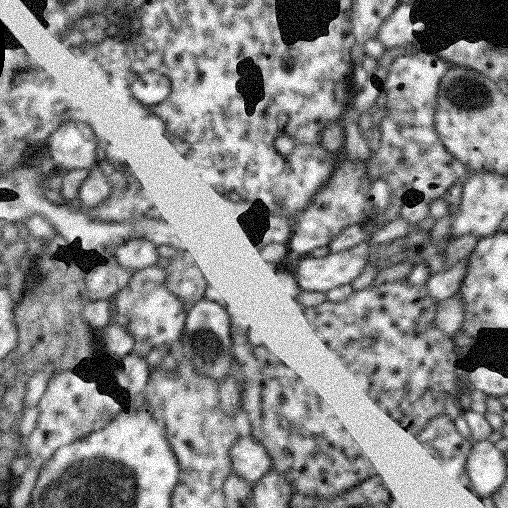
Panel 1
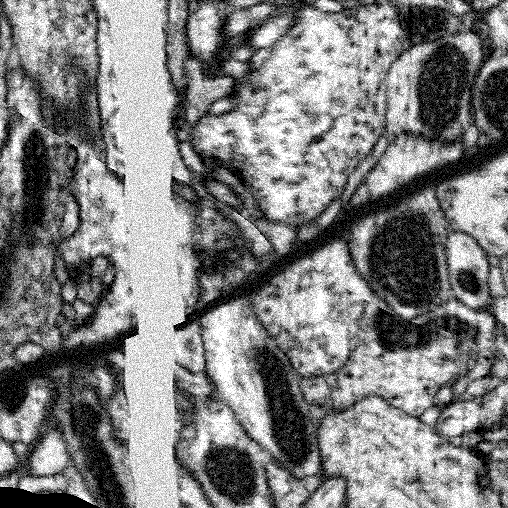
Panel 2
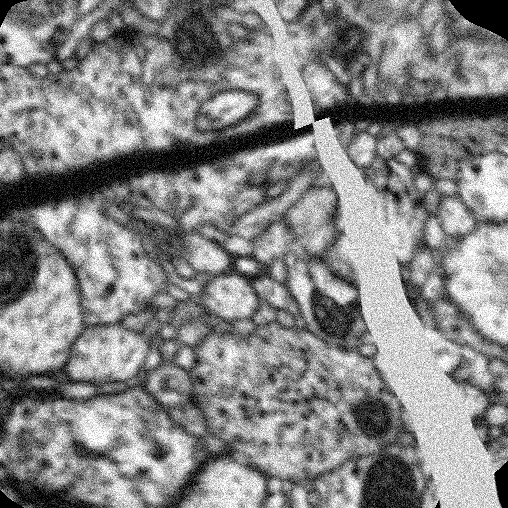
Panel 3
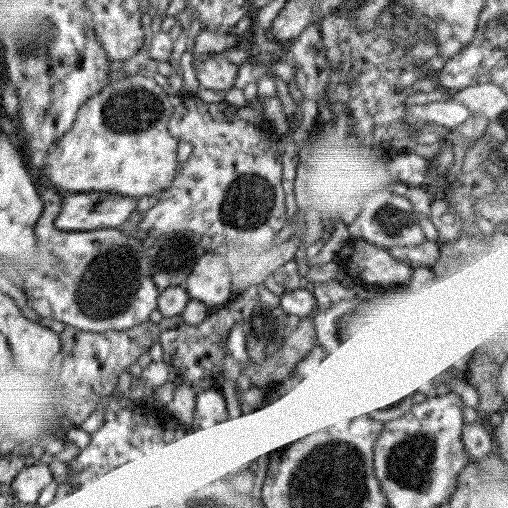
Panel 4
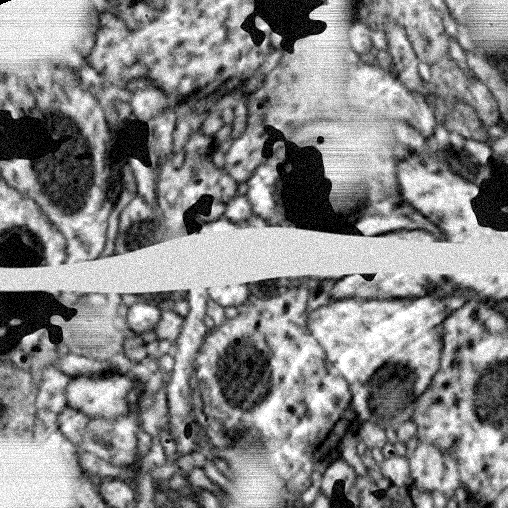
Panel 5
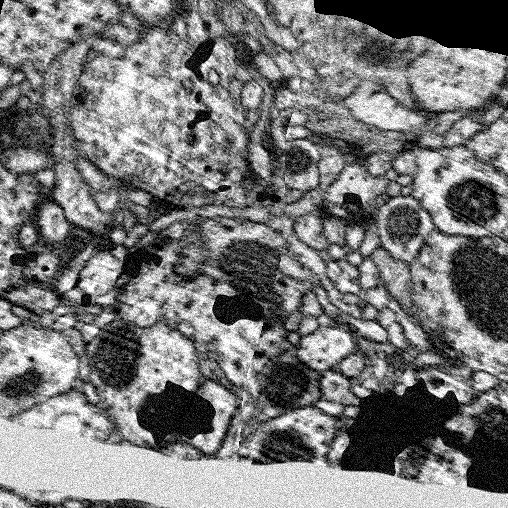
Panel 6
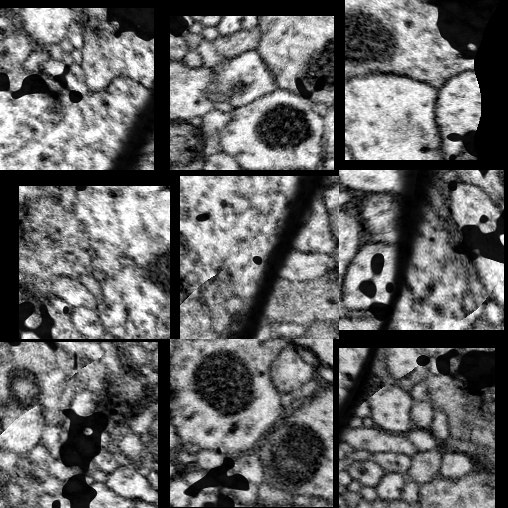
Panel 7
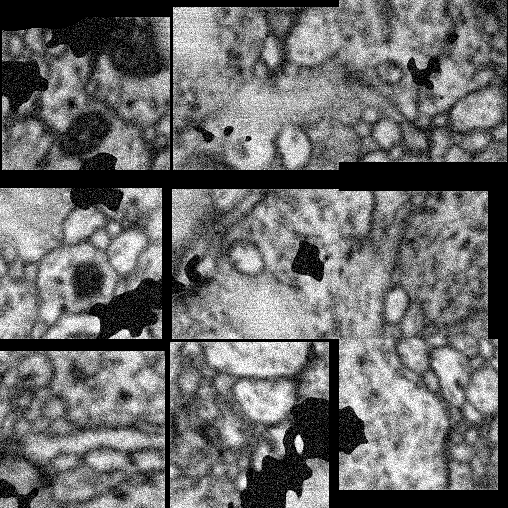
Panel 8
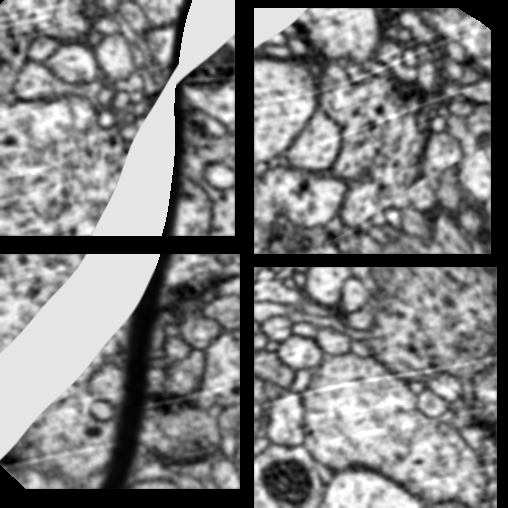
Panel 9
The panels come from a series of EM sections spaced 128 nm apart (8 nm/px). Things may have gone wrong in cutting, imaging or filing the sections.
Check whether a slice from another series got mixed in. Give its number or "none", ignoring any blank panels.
2

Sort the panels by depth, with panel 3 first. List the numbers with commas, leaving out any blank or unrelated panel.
3, 1, 8, 9, 7, 6, 4, 5

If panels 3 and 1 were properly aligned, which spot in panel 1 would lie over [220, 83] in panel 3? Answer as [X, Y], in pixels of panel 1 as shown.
[140, 65]

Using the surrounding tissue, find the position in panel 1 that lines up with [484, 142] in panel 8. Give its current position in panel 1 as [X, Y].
[316, 301]

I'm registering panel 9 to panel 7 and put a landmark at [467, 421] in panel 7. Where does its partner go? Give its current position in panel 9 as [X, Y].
[396, 323]

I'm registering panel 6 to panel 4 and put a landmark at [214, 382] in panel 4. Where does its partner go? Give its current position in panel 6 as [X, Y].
[418, 369]

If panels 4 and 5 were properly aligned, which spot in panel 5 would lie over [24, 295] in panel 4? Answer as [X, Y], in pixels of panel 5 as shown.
[415, 146]

